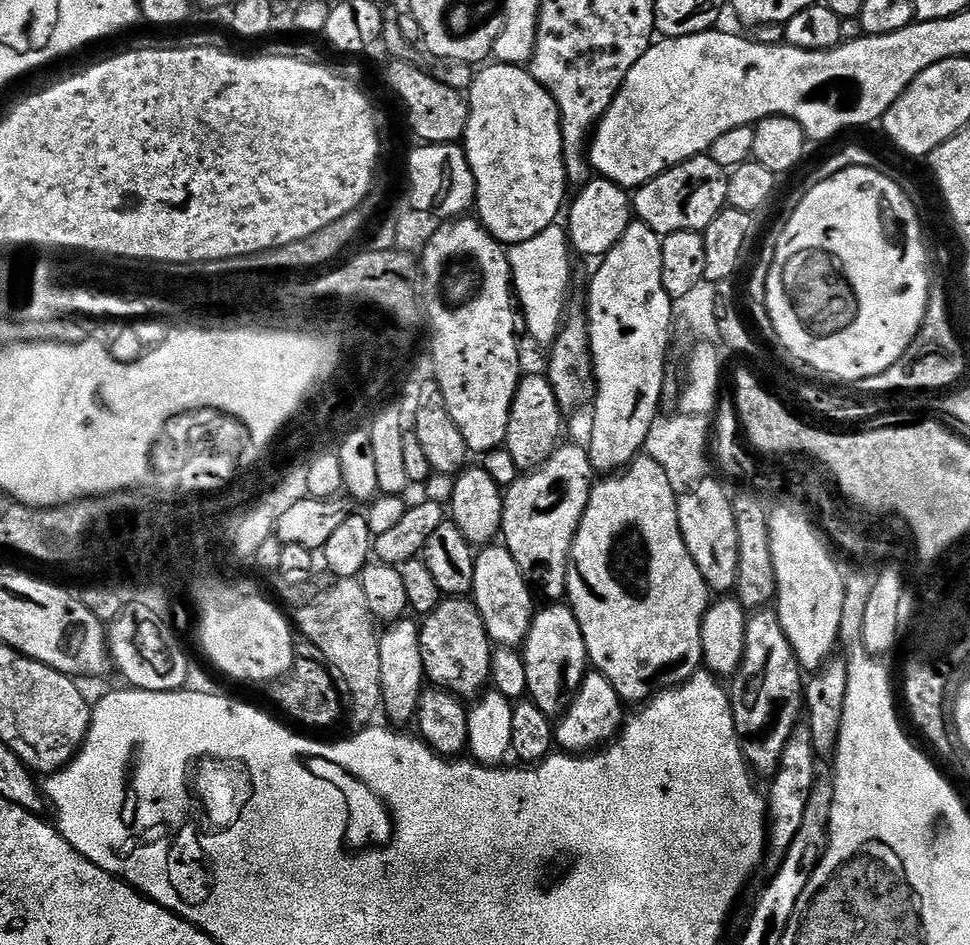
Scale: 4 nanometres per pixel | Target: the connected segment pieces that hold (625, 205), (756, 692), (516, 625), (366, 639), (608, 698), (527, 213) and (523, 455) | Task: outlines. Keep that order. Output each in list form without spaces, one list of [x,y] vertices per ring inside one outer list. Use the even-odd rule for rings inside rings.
[[[593,178],[579,189],[580,194],[576,201],[571,204],[566,212],[566,227],[568,230],[568,242],[571,251],[577,257],[580,256],[596,256],[602,258],[614,245],[618,242],[618,238],[622,238],[622,234],[626,234],[626,230],[634,223],[634,213],[632,211],[632,196],[619,184],[610,182],[603,178]]]
[[[760,610],[749,615],[744,661],[740,663],[738,673],[738,680],[746,686],[740,700],[738,698],[735,701],[732,713],[735,720],[744,720],[744,735],[740,739],[744,746],[744,756],[757,777],[774,777],[787,742],[805,715],[806,686],[802,675],[803,669],[796,661],[794,650],[775,611]]]
[[[484,546],[475,553],[475,558],[472,596],[478,614],[482,614],[482,622],[488,631],[488,638],[493,645],[515,649],[523,645],[531,628],[534,615],[533,589],[525,580],[522,570],[518,570],[518,562],[514,562],[508,548]]]
[[[339,579],[334,587],[322,593],[314,602],[297,609],[294,614],[294,624],[297,631],[304,634],[305,638],[312,642],[327,665],[338,674],[342,674],[347,681],[346,686],[350,692],[352,712],[350,724],[353,731],[360,731],[375,723],[376,714],[382,708],[381,684],[380,684],[380,652],[379,631],[376,630],[378,622],[367,605],[366,592],[363,583],[359,579]]]
[[[589,671],[582,686],[576,691],[576,697],[558,720],[555,727],[555,743],[564,754],[591,754],[603,749],[621,735],[626,723],[626,705],[618,690],[600,672]]]
[[[492,62],[477,72],[472,89],[466,92],[468,125],[462,141],[476,183],[474,212],[501,244],[521,244],[557,223],[565,207],[564,191],[570,185],[564,169],[560,111],[527,67]]]
[[[525,375],[521,379],[518,390],[514,394],[514,402],[510,408],[510,422],[506,426],[504,448],[512,459],[512,464],[521,473],[535,472],[542,462],[546,462],[555,454],[561,443],[560,427],[565,417],[560,411],[560,403],[550,386],[547,375]]]

